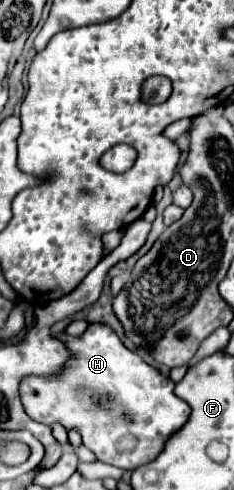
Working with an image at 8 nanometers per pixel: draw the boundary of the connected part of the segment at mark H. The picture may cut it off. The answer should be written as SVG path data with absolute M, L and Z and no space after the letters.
M88 323L86 331L80 337L72 337L68 333L58 333L56 339L68 347L70 359L64 363L62 371L56 375L28 375L20 383L20 401L26 413L48 427L60 423L66 431L76 429L82 435L84 447L88 447L98 461L120 467L124 471L134 471L146 463L150 463L164 447L164 441L178 431L190 415L188 403L174 395L174 381L164 377L156 367L148 365L140 355L126 349L126 345L118 339L106 323Z

